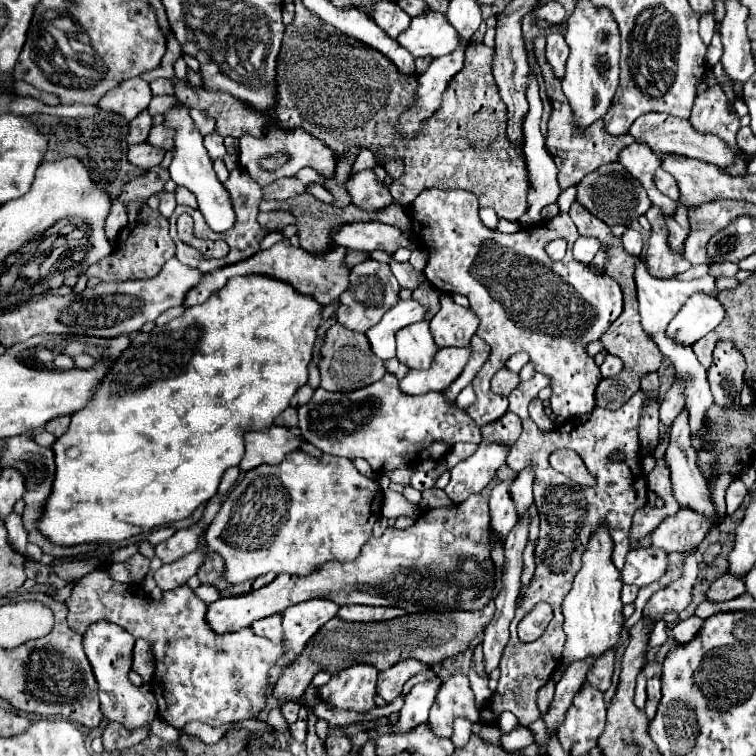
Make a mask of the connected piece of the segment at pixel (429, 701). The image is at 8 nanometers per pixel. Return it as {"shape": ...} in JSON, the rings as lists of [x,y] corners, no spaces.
{"shape":[[[437,675],[437,677],[431,679],[431,681],[417,683],[417,685],[405,695],[405,705],[403,705],[401,713],[399,713],[397,725],[393,727],[395,733],[407,731],[407,729],[417,727],[417,725],[421,725],[421,723],[427,721],[429,709],[431,709],[431,705],[435,703],[435,697],[437,697],[437,691],[439,691],[441,683],[443,683],[443,679]]]}

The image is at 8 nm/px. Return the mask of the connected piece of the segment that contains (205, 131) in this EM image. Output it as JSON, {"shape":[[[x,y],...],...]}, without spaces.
{"shape":[[[191,109],[191,119],[195,123],[197,129],[201,129],[201,135],[209,135],[215,133],[215,119],[211,115],[205,115],[199,109]]]}

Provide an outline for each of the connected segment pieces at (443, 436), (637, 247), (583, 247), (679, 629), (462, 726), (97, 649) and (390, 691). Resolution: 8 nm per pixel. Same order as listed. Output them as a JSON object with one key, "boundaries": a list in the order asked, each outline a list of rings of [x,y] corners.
{"boundaries":[[[[387,373],[369,387],[349,393],[331,393],[319,387],[313,399],[299,407],[299,429],[303,439],[323,453],[347,459],[363,457],[373,471],[393,471],[413,465],[413,457],[435,441],[447,445],[461,441],[481,443],[481,427],[465,409],[457,407],[455,401],[433,391],[425,395],[407,395],[399,389],[399,379],[393,373]]],[[[628,228],[621,237],[621,243],[623,243],[623,249],[627,253],[633,253],[635,257],[641,257],[641,249],[643,249],[643,241],[641,241],[641,234]]],[[[579,237],[573,243],[573,255],[583,265],[589,265],[597,251],[599,251],[599,241],[595,237]]],[[[691,615],[689,619],[685,621],[679,621],[675,627],[673,627],[673,637],[679,641],[679,643],[689,643],[697,633],[699,629],[703,627],[705,619],[697,617],[697,615]]],[[[457,718],[454,721],[451,741],[455,747],[464,747],[469,742],[472,726],[473,723],[464,718]]],[[[99,621],[89,627],[89,631],[83,635],[83,647],[91,661],[91,667],[95,671],[95,679],[99,683],[99,699],[101,699],[101,711],[109,721],[117,721],[129,731],[139,727],[149,727],[151,721],[157,717],[157,701],[151,691],[145,687],[135,687],[129,681],[131,671],[131,659],[133,659],[133,645],[135,637],[127,633],[125,629]]],[[[401,659],[399,663],[395,663],[393,667],[389,667],[387,671],[381,673],[381,679],[377,681],[377,693],[391,703],[395,697],[401,695],[401,689],[405,685],[405,681],[409,677],[413,677],[419,671],[429,669],[429,665],[417,661],[417,659]]]]}

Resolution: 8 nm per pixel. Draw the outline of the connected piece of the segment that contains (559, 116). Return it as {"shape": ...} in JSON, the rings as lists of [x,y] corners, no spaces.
{"shape":[[[537,37],[535,39],[535,55],[537,55],[537,61],[541,65],[541,71],[543,71],[543,79],[545,79],[545,85],[547,85],[547,95],[551,99],[551,105],[553,105],[553,113],[551,113],[551,119],[549,119],[549,137],[547,137],[547,149],[549,153],[553,155],[555,159],[555,165],[559,169],[559,187],[561,189],[567,189],[569,185],[575,185],[579,183],[589,171],[595,171],[597,167],[605,165],[605,163],[613,163],[617,161],[617,155],[623,147],[631,145],[635,139],[625,133],[625,135],[611,135],[607,133],[605,129],[605,123],[603,119],[595,121],[593,125],[585,127],[583,131],[575,127],[573,123],[573,109],[569,105],[569,101],[565,99],[563,91],[561,91],[561,81],[557,79],[557,75],[553,73],[553,67],[547,63],[547,57],[545,57],[545,37]]]}

